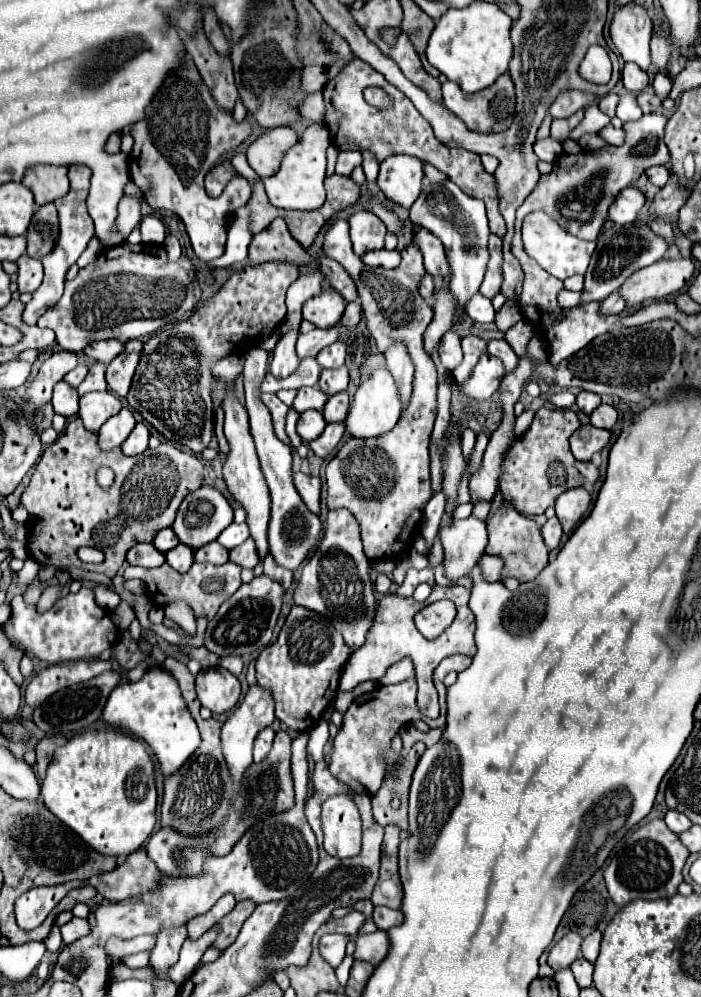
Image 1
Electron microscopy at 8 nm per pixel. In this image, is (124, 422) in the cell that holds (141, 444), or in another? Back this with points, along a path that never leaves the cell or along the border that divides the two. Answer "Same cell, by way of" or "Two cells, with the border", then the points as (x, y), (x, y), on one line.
Two cells, with the border (120, 447), (122, 445), (122, 442), (124, 442), (124, 440), (128, 438), (130, 432), (135, 428), (135, 425), (137, 423)

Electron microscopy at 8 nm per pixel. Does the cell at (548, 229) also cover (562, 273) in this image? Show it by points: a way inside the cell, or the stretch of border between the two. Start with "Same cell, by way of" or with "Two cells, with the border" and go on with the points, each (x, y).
Same cell, by way of (554, 251)

